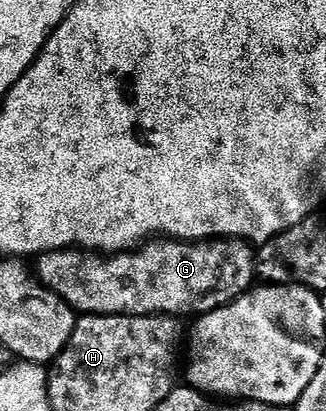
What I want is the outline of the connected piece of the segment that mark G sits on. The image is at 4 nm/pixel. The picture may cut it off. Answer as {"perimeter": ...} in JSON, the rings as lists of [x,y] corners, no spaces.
{"perimeter":[[[154,239],[129,252],[99,255],[93,251],[61,249],[43,253],[37,258],[36,276],[45,289],[51,289],[71,309],[82,315],[104,317],[176,317],[193,318],[211,313],[250,292],[256,281],[255,250],[237,239],[217,241],[171,241]]]}

